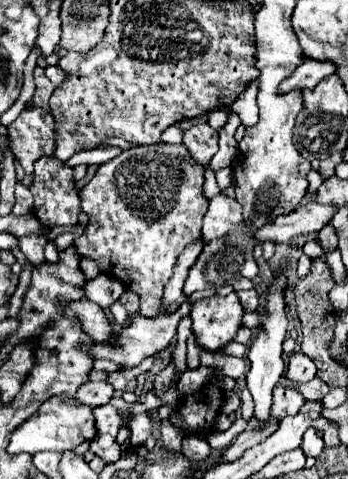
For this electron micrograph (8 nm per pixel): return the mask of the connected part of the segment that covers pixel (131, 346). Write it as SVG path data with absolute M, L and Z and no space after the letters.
M184 301L178 311L170 313L170 315L158 315L158 317L142 317L142 315L130 315L130 323L128 327L124 327L120 331L120 335L116 337L116 343L118 345L102 345L102 343L94 343L88 351L92 353L92 357L96 359L110 359L114 361L118 367L136 367L140 365L146 357L152 357L156 353L160 353L162 349L166 349L172 341L172 337L176 335L176 329L178 329L178 323L180 319L188 317L190 315L190 309L192 309L192 301Z

